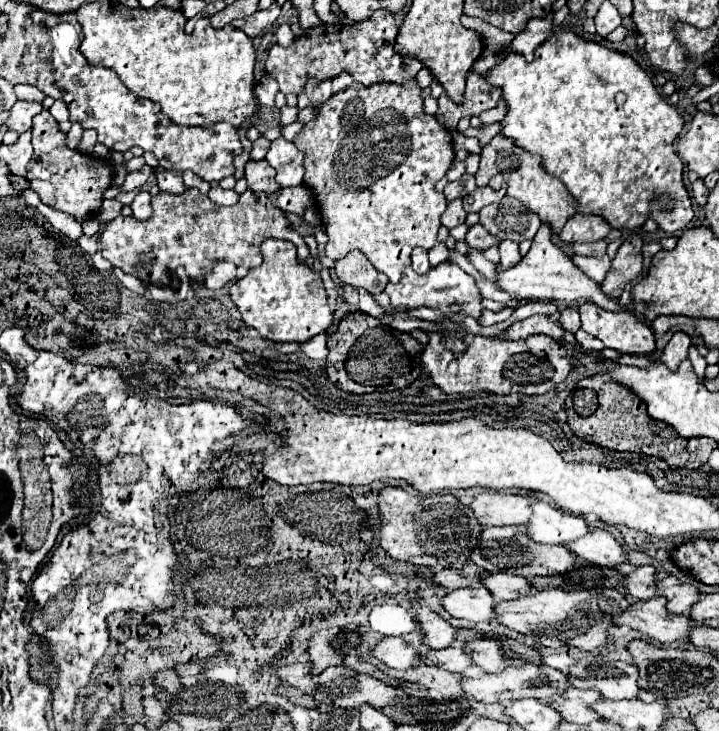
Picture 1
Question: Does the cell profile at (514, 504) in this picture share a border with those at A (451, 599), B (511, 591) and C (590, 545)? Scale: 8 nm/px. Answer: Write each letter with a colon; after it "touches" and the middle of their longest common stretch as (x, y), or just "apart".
A: apart
B: apart
C: apart

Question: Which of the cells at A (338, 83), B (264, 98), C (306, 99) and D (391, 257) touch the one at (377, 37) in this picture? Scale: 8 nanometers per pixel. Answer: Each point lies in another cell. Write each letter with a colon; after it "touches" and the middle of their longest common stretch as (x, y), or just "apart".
A: touches (347, 73)
B: touches (275, 80)
C: touches (314, 78)
D: touches (383, 82)

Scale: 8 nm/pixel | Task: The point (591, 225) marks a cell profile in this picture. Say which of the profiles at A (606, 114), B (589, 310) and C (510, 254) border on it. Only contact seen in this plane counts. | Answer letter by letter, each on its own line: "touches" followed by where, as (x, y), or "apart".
A: touches (597, 215)
B: apart
C: apart

